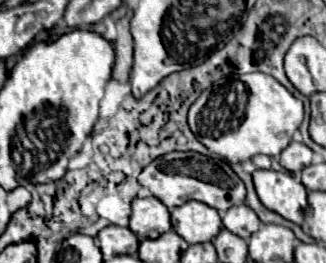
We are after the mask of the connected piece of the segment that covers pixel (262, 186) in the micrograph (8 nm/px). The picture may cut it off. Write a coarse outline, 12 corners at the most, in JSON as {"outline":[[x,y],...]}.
{"outline":[[290,172],[252,174],[260,202],[302,224],[306,188]]}

